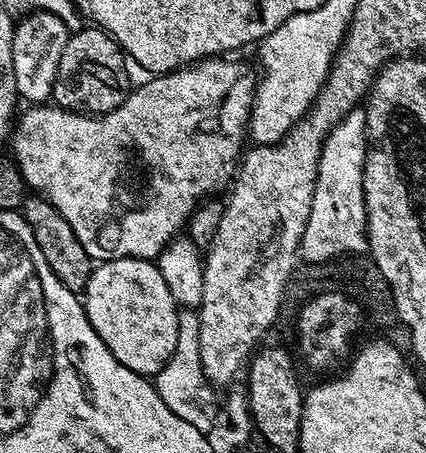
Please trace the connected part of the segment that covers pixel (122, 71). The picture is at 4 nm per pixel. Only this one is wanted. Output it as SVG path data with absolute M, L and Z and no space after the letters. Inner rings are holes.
M86 26L81 32L71 33L62 50L51 103L65 112L103 116L104 113L122 106L122 102L128 97L128 68L130 69L129 61L119 44L104 29Z

